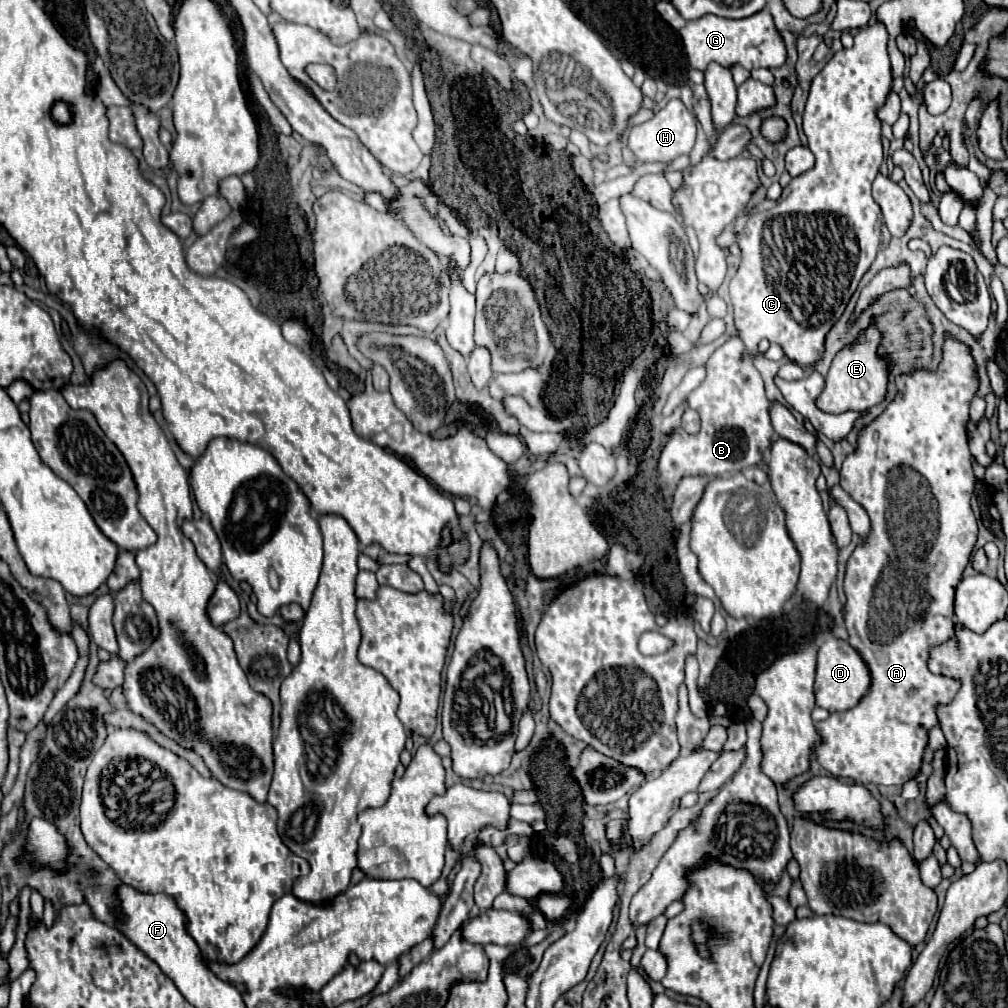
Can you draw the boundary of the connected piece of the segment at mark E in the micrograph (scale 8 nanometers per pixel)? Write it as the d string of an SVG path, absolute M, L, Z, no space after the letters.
M870 325L856 343L842 349L826 375L826 387L816 399L816 407L824 413L846 413L846 411L864 411L880 403L886 395L886 361L878 357L880 335L874 325Z

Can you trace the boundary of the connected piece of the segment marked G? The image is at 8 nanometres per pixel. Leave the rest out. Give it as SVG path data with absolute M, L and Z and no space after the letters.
M766 9L746 19L724 19L716 15L704 15L696 21L688 21L686 27L680 29L680 37L690 65L700 71L704 71L712 61L724 67L732 67L734 63L740 63L746 69L754 69L754 67L772 69L772 67L780 67L786 61L786 49L782 37L776 31L772 15Z

